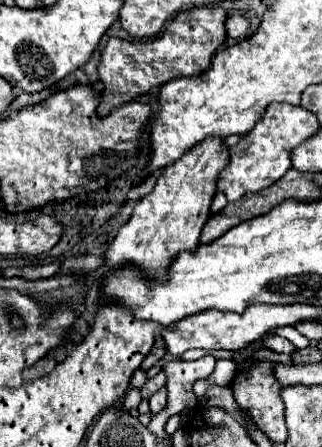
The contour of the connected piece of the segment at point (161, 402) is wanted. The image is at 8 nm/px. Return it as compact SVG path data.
M161 388L159 392L155 392L155 394L149 398L149 406L151 406L151 412L153 412L153 414L161 412L161 410L167 406L167 390Z

